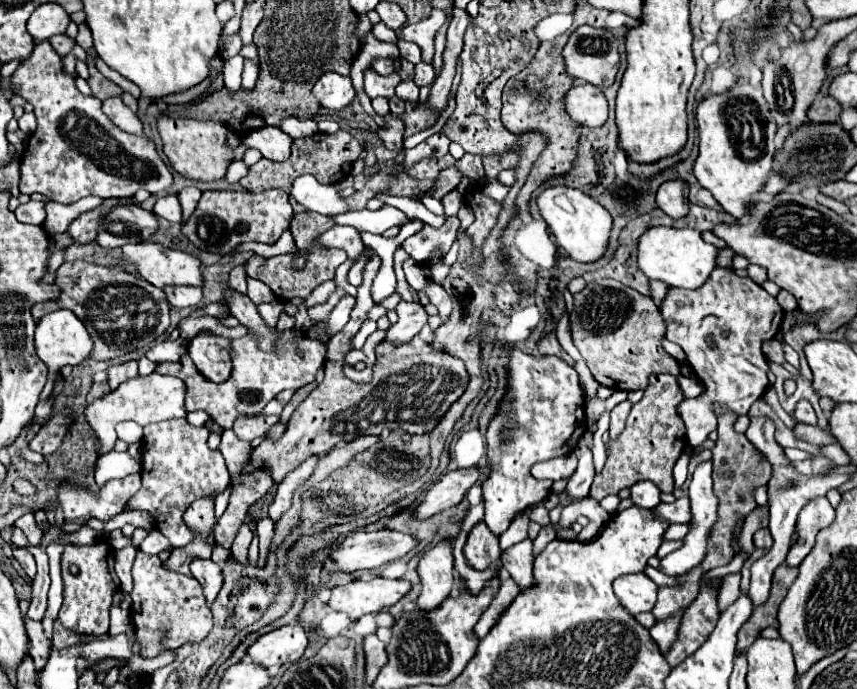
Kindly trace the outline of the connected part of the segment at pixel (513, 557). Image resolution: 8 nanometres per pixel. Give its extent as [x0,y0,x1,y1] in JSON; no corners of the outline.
[500,538,534,590]

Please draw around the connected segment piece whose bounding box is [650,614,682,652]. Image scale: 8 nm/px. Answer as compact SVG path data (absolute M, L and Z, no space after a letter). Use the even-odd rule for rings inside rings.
M676 614L664 622L656 622L652 628L650 628L650 636L656 640L656 644L660 646L662 652L666 652L670 648L670 644L674 642L676 638L676 630L678 630L678 624L680 624L680 616L682 614Z

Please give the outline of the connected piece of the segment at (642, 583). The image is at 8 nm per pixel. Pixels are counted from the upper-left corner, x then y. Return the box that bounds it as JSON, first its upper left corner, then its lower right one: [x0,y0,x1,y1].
[614,574,658,614]

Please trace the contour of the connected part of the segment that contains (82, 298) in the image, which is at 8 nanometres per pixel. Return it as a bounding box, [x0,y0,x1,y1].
[32,260,170,360]

